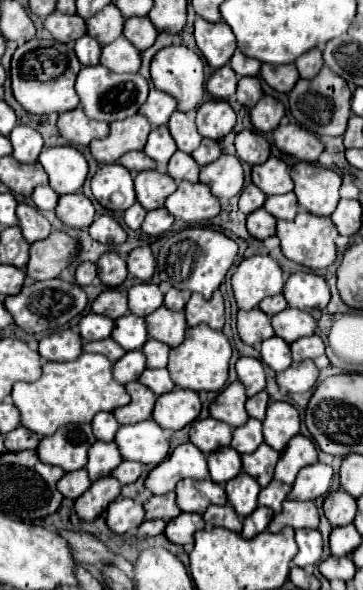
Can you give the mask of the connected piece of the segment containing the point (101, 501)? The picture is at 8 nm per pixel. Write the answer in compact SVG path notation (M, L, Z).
M114 476L98 478L96 482L92 482L90 490L84 492L76 500L74 506L76 506L78 516L82 520L96 520L98 516L106 512L108 504L120 496L120 490L122 490L122 484Z

